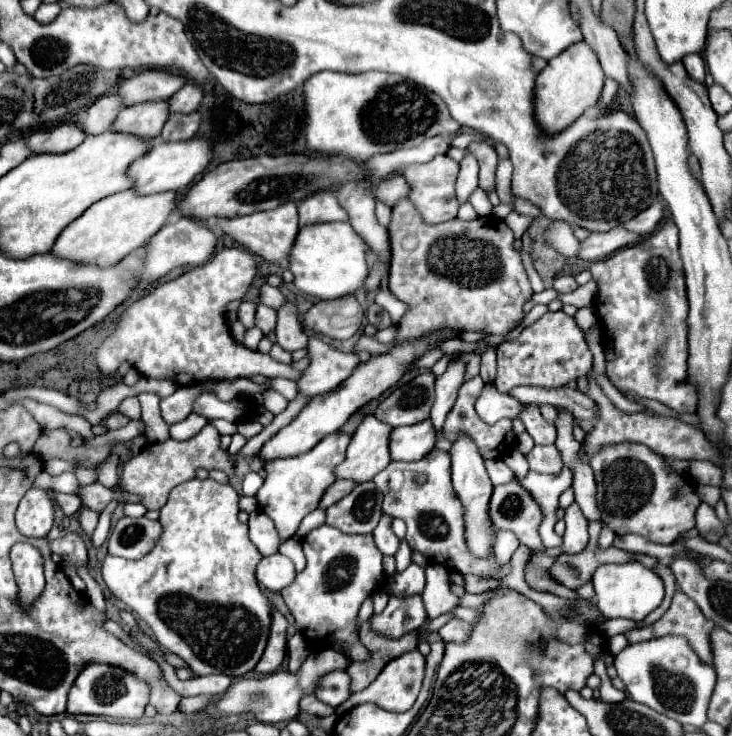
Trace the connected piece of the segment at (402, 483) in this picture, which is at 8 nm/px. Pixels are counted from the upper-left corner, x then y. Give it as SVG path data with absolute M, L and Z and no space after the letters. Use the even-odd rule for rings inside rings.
M434 448L430 454L426 454L422 460L416 460L416 462L392 461L386 470L382 470L380 474L374 476L374 484L384 494L382 512L390 514L394 518L402 518L406 522L406 528L408 528L406 542L410 544L412 550L416 548L430 562L442 564L442 566L446 566L448 570L454 570L454 572L472 572L476 576L496 572L494 556L490 556L488 560L478 560L478 558L474 558L466 550L466 544L464 544L464 508L462 508L460 498L456 496L456 492L452 488L452 480L450 480L450 454L448 452L442 452L442 450ZM418 476L426 476L426 482L420 484L416 480Z

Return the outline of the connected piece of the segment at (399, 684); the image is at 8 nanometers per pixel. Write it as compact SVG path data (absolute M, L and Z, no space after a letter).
M418 650L404 652L398 658L390 660L384 666L384 670L378 674L378 678L370 686L366 686L366 690L352 694L344 704L340 704L336 708L336 712L338 712L338 716L342 716L342 714L346 714L346 710L352 710L354 706L360 706L360 704L366 704L366 702L374 702L380 708L390 710L390 712L404 712L414 704L414 700L420 692L420 686L422 686L422 678L424 678L424 656Z

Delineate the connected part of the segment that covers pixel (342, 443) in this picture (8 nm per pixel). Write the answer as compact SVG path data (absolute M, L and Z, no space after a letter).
M336 432L336 434L322 438L306 454L290 456L290 458L278 458L276 462L266 462L266 466L264 466L266 480L264 480L264 486L256 494L256 500L258 500L260 510L274 520L276 530L278 530L282 540L288 540L296 534L302 518L308 512L318 508L326 488L336 482L334 468L344 460L348 442L350 442L348 434Z

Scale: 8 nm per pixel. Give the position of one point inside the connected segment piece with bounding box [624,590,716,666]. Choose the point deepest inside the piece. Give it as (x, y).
(683, 618)

